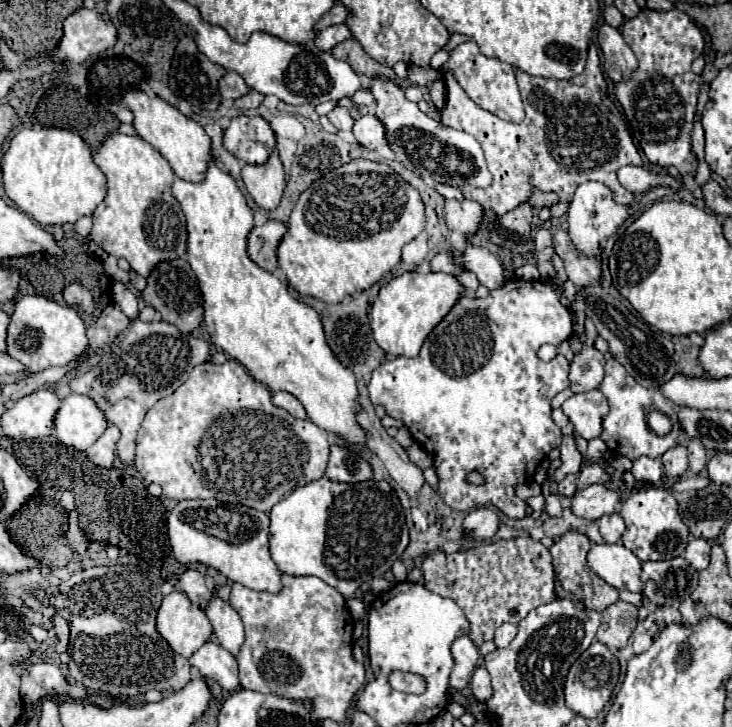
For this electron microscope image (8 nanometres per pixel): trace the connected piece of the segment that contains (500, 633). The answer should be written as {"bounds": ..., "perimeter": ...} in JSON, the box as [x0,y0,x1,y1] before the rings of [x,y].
{"bounds":[495,623,517,647],"perimeter":[[[503,623],[497,631],[495,631],[495,645],[497,647],[507,647],[517,635],[517,625],[511,625],[511,623]]]}

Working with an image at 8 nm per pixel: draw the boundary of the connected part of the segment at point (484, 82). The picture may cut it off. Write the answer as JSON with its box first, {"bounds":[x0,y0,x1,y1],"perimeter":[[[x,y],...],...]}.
{"bounds":[441,41,525,123],"perimeter":[[[465,41],[459,43],[453,51],[449,51],[449,59],[441,67],[441,71],[451,71],[463,91],[483,109],[495,113],[497,117],[511,121],[511,123],[521,123],[525,119],[521,95],[517,89],[517,79],[515,79],[515,69],[509,63],[503,63],[501,59],[491,59],[485,57],[475,41]]]}

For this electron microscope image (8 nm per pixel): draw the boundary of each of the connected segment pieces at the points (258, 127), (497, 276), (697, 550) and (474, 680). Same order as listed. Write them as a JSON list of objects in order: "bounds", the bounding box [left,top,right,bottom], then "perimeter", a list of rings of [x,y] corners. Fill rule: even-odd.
[{"bounds":[223,115,275,165],"perimeter":[[[239,115],[231,119],[223,143],[237,159],[249,165],[263,165],[275,151],[275,133],[263,117]]]},{"bounds":[457,245,505,291],"perimeter":[[[467,245],[465,253],[461,253],[457,257],[457,261],[467,269],[473,271],[477,275],[477,279],[481,281],[481,285],[485,285],[489,291],[499,289],[505,279],[503,279],[503,267],[497,261],[497,257],[487,251],[485,247],[477,247],[477,245]]]},{"bounds":[685,539,711,571],"perimeter":[[[691,539],[687,549],[685,549],[685,559],[689,561],[689,565],[697,571],[703,571],[709,565],[709,551],[711,545],[705,539]]]},{"bounds":[471,665,493,701],"perimeter":[[[477,665],[473,675],[471,675],[471,691],[475,695],[475,699],[479,701],[487,701],[493,693],[491,689],[491,679],[489,679],[489,673],[483,665]]]}]

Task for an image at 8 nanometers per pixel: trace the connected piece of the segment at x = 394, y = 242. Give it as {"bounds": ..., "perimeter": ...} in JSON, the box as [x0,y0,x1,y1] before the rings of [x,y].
{"bounds":[277,159,425,303],"perimeter":[[[355,159],[339,169],[325,173],[321,179],[301,193],[291,219],[287,235],[283,237],[277,257],[289,285],[301,295],[311,295],[327,303],[339,303],[355,291],[363,291],[381,281],[401,261],[401,249],[413,241],[425,227],[425,205],[417,189],[413,189],[387,163]]]}

